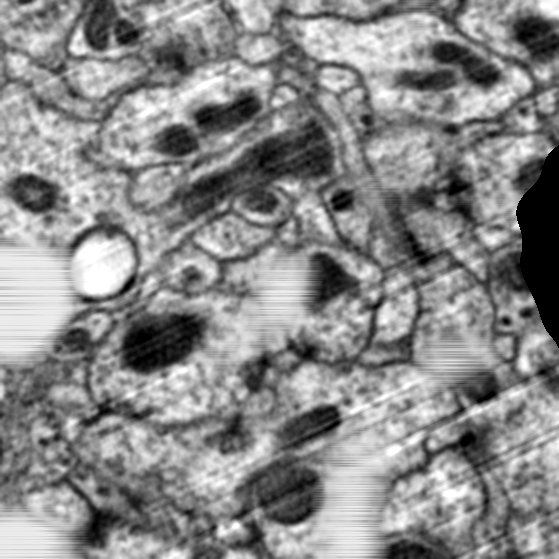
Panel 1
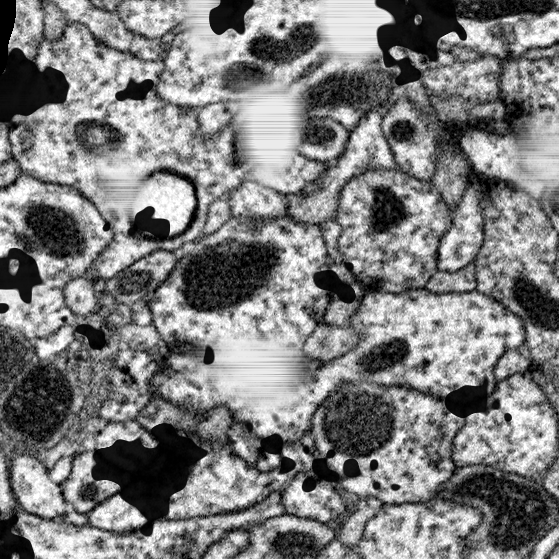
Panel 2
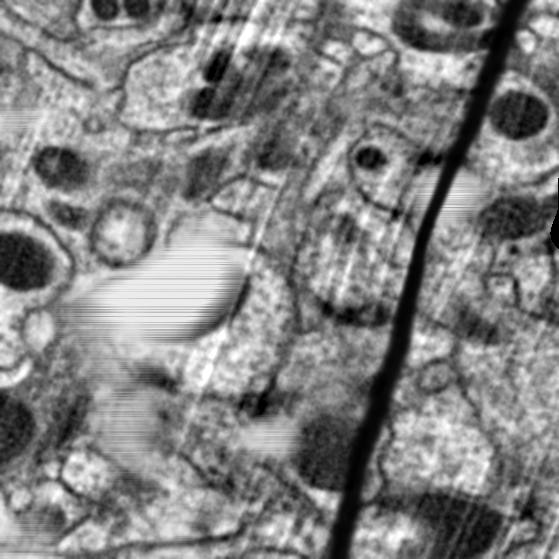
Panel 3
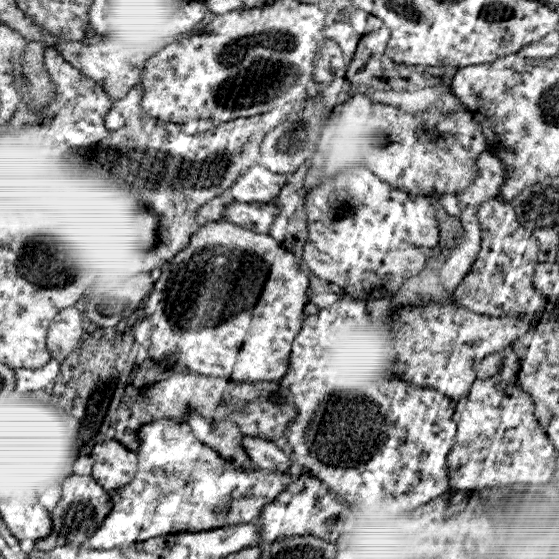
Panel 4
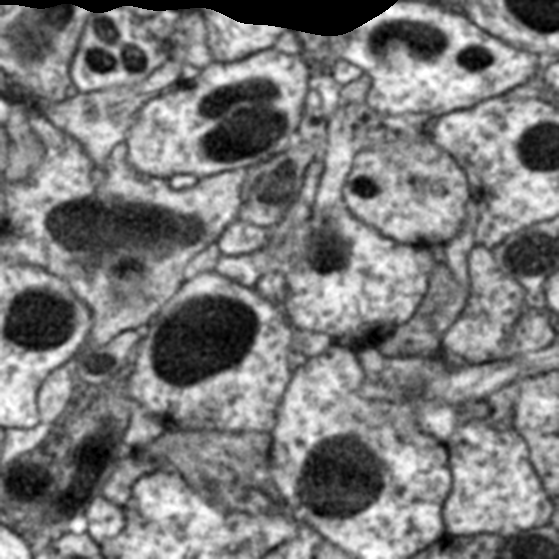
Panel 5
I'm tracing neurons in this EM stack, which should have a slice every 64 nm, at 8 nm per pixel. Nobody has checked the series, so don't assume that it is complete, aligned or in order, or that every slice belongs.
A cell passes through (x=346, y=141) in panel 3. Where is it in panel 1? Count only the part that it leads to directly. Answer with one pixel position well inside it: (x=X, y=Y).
(x=309, y=223)

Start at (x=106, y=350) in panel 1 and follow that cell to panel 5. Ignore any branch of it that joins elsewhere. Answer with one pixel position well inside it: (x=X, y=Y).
(x=217, y=347)

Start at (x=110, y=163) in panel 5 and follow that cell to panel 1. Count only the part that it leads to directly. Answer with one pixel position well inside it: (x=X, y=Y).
(x=24, y=182)

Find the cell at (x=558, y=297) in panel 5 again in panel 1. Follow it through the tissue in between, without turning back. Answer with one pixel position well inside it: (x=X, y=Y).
(x=538, y=360)

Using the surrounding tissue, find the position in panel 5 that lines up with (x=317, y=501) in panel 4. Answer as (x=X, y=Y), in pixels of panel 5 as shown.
(x=314, y=552)

